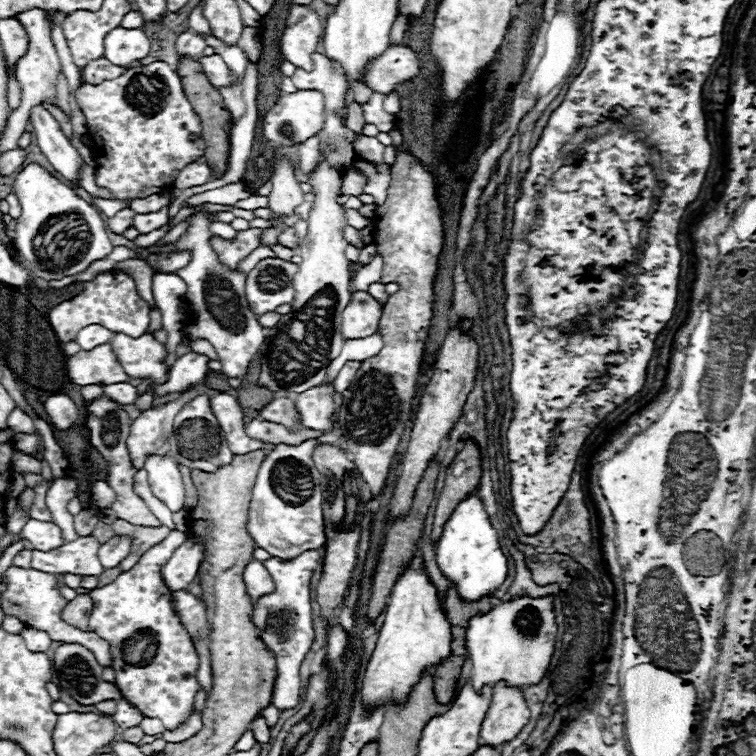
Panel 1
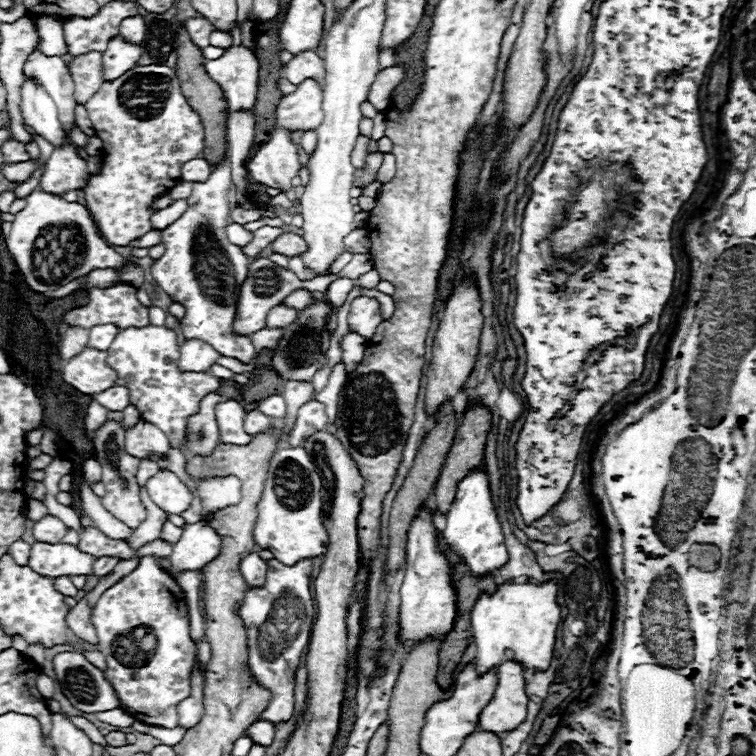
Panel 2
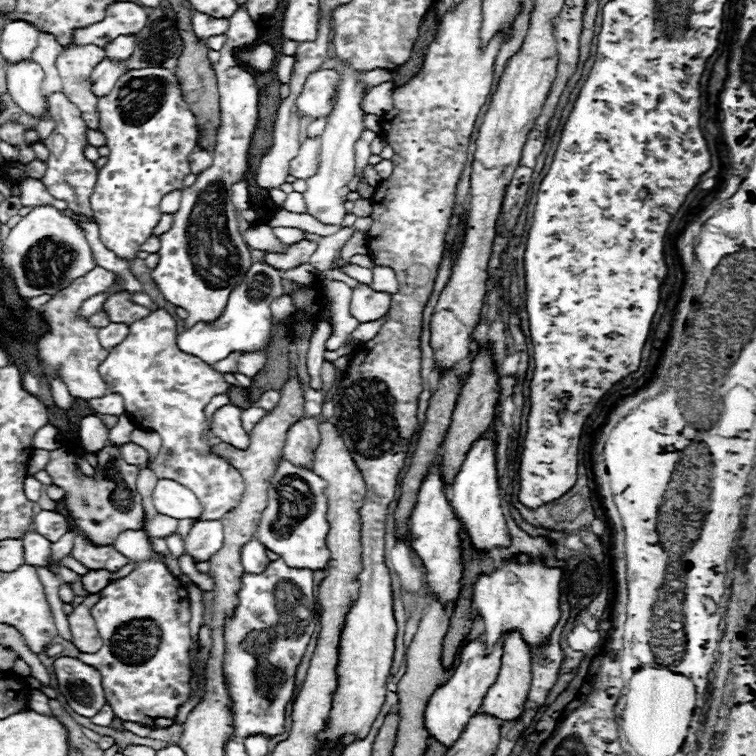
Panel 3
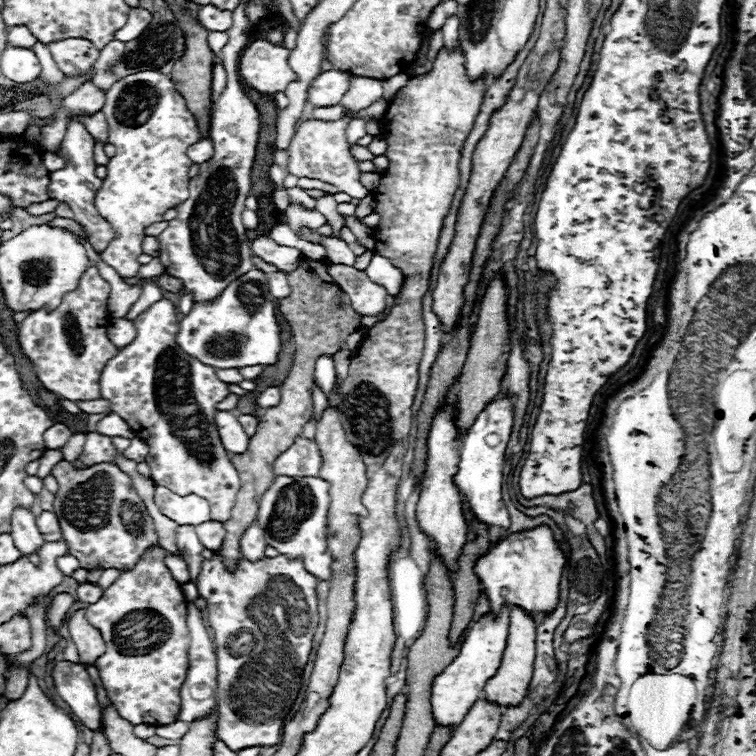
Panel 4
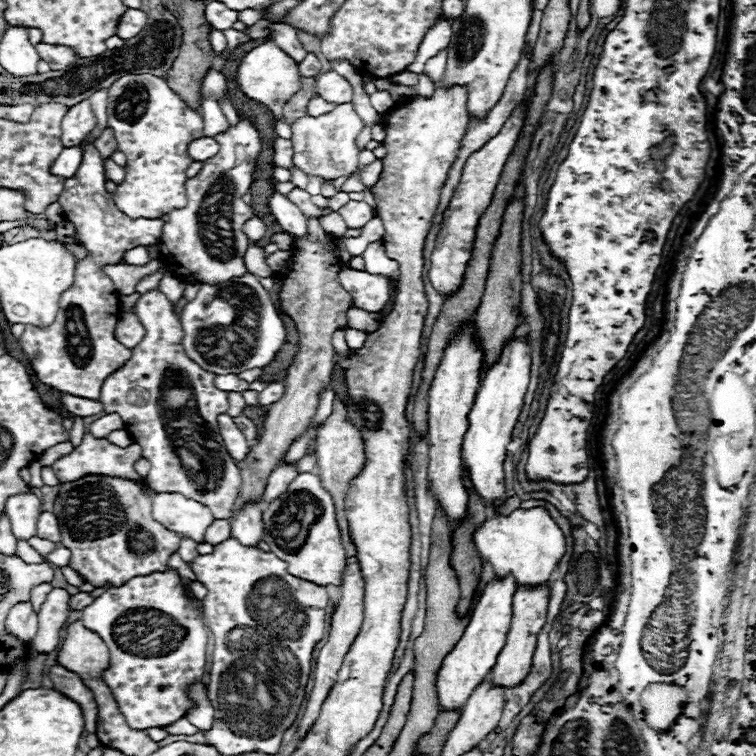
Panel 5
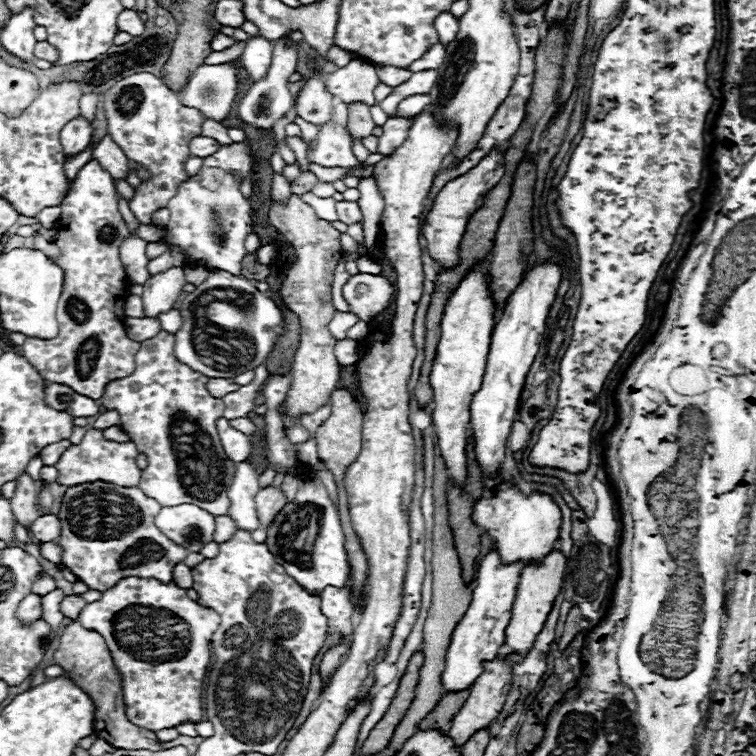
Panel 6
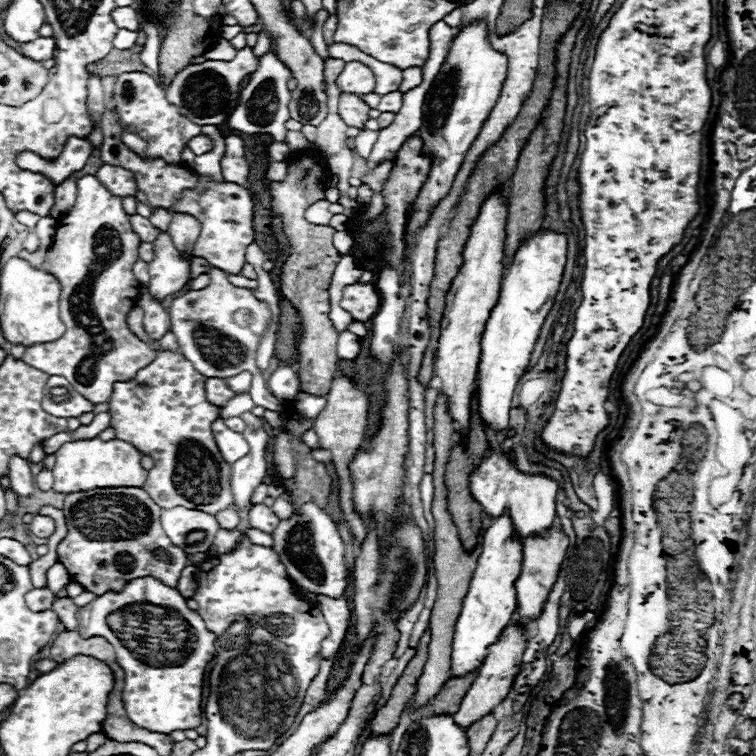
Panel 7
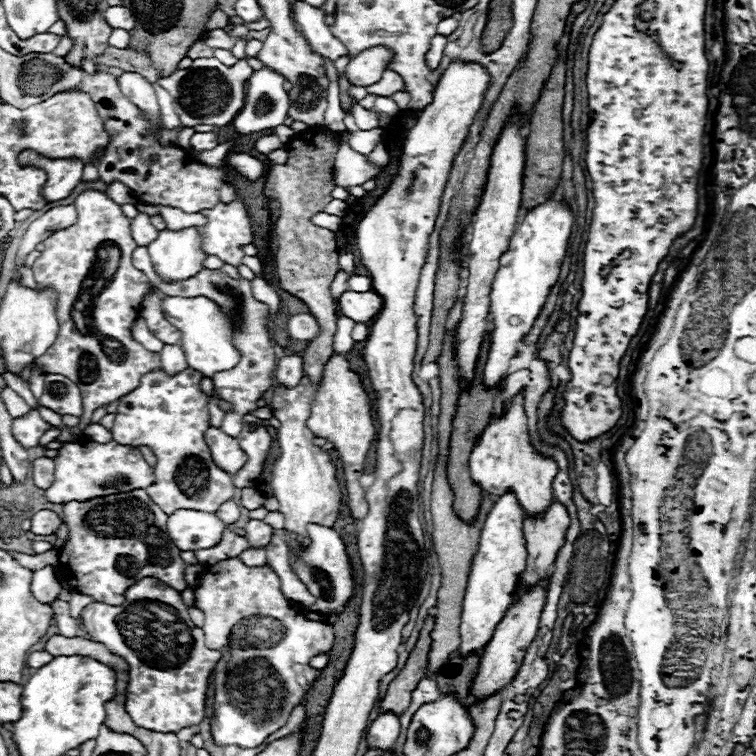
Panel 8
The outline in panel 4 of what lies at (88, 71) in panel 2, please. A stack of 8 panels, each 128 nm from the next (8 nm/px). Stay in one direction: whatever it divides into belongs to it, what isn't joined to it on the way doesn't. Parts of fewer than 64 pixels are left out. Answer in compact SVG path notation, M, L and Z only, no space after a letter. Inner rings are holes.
M68 38L62 42L52 42L48 44L48 48L60 72L66 76L86 72L90 66L94 66L100 54L88 40L82 40L82 38ZM98 112L96 116L88 116L84 118L84 126L88 128L88 132L94 136L94 140L108 144L108 124L102 112Z

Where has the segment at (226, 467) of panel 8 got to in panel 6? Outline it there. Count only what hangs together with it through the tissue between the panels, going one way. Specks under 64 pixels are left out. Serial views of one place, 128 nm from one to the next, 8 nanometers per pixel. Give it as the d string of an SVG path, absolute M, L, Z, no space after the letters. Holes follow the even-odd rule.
M220 418L216 420L216 430L218 430L218 436L220 436L220 442L222 442L222 448L226 452L226 456L232 460L232 462L240 462L240 460L246 460L250 454L252 454L252 444L248 440L246 434L234 430L228 420Z

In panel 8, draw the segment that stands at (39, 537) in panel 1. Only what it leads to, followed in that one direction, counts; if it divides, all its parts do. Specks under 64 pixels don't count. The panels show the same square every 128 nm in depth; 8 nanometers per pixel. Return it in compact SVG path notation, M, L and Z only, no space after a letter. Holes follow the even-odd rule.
M40 510L32 516L32 528L30 532L32 534L40 534L40 536L48 536L48 534L54 534L58 530L58 526L62 524L60 516L52 510Z

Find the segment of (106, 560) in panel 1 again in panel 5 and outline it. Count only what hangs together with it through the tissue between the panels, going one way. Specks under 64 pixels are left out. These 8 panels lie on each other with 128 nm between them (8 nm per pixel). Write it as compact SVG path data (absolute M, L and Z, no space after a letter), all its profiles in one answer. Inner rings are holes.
M78 592L78 594L70 596L70 608L72 610L82 610L88 604L92 604L92 596L88 592Z

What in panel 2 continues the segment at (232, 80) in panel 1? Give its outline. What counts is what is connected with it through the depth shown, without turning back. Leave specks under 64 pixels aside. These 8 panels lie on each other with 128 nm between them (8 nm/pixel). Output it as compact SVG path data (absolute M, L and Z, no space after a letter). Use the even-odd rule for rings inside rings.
M244 44L234 46L234 50L226 50L218 60L208 60L206 62L206 72L220 84L224 98L228 102L228 108L232 112L238 110L252 110L256 104L256 94L258 94L258 58L254 56L252 50L248 50Z

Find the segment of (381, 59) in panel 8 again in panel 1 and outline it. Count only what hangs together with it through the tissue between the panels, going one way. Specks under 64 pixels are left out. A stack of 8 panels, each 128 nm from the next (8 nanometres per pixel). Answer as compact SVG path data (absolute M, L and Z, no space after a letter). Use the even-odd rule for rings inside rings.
M296 90L294 94L284 94L264 116L262 130L264 138L274 142L276 146L292 146L302 144L310 136L318 134L324 126L324 96L318 90Z

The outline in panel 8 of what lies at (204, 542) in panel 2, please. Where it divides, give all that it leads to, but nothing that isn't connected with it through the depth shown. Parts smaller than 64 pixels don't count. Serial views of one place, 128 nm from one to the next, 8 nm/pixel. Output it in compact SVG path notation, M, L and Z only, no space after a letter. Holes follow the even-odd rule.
M228 500L218 508L216 516L220 516L220 520L224 520L224 524L234 524L240 518L240 506L234 500Z

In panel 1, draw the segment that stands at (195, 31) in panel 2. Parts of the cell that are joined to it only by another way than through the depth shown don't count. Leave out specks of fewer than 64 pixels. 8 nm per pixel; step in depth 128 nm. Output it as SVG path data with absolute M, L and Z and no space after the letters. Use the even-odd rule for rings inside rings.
M186 30L178 36L176 40L176 52L180 56L192 56L192 58L200 58L202 52L206 48L206 40L204 36L192 32L192 30Z

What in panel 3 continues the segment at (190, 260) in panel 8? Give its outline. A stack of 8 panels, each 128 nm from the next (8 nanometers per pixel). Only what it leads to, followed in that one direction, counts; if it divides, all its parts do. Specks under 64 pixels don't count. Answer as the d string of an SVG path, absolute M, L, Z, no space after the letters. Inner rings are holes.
M158 308L130 324L126 340L110 350L98 370L108 394L120 394L124 398L124 410L134 426L160 436L162 446L148 468L158 478L176 480L196 492L204 504L204 516L200 520L220 520L240 502L244 480L234 466L212 452L210 422L204 408L212 396L226 394L228 384L220 372L212 370L200 358L184 354L176 346L176 336L178 326L174 316L166 308Z

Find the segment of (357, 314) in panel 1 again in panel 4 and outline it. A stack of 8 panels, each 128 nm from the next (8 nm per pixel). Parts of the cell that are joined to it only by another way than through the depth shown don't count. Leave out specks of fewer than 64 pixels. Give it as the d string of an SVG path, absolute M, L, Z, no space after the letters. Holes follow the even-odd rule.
M322 196L322 198L316 202L316 210L322 212L322 214L326 216L326 220L332 224L332 236L340 238L340 228L344 226L344 218L342 218L342 214L338 214L336 206L338 206L338 204L334 202L334 196ZM328 263L328 274L334 282L350 296L352 308L360 316L380 314L386 308L388 292L384 286L374 284L364 270L356 270L352 266Z

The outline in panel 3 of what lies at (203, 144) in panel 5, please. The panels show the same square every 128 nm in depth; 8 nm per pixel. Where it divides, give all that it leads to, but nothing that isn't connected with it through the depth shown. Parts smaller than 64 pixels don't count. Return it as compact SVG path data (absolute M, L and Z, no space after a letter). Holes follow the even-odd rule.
M194 150L190 156L190 170L192 174L200 174L204 168L208 168L208 164L212 164L212 152L208 150Z

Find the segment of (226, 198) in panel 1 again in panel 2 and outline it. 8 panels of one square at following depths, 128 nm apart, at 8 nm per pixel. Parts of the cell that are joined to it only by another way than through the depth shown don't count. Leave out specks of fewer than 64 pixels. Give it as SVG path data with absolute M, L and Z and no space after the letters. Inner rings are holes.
M176 200L172 206L164 208L164 210L158 210L152 214L152 228L154 230L164 230L168 224L172 224L172 220L176 220L186 208L186 202L184 200Z

